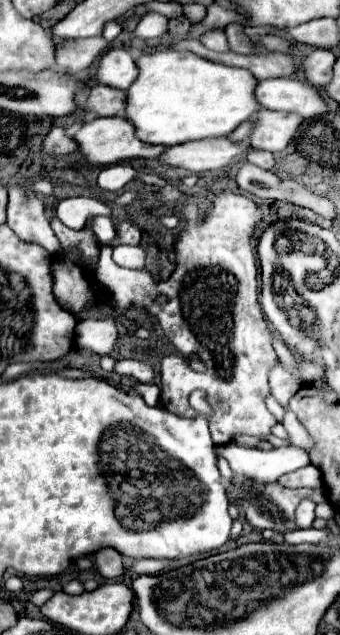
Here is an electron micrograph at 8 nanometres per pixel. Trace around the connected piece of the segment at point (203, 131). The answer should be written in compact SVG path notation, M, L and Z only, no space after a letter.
M162 49L138 57L140 77L130 85L124 117L136 125L138 139L152 145L180 145L186 141L230 135L262 105L254 97L256 77L248 69L204 59L190 51Z

